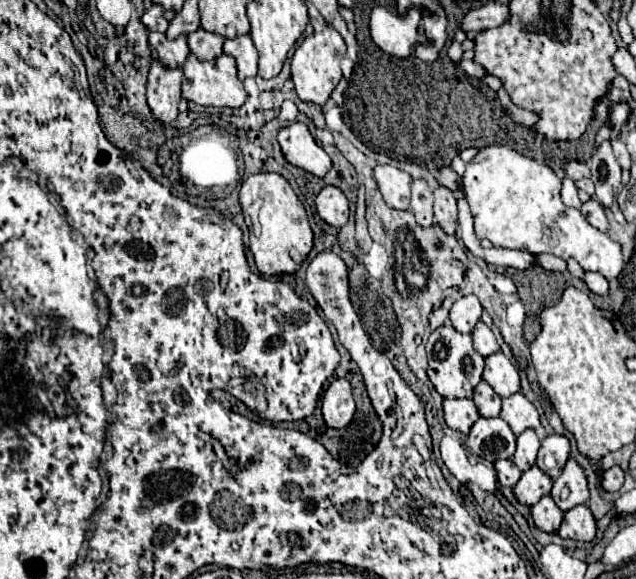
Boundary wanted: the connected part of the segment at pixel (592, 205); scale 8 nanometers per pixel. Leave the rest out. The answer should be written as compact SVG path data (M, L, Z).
M595 199L585 201L585 203L581 205L581 213L587 217L587 221L589 221L593 227L597 227L597 229L601 229L601 231L607 231L609 221L607 221L605 211L603 211L603 207L601 207L599 201L595 201Z

